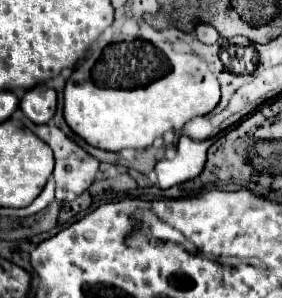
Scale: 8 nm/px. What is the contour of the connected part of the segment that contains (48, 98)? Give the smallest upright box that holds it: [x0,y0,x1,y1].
[20,84,56,124]

